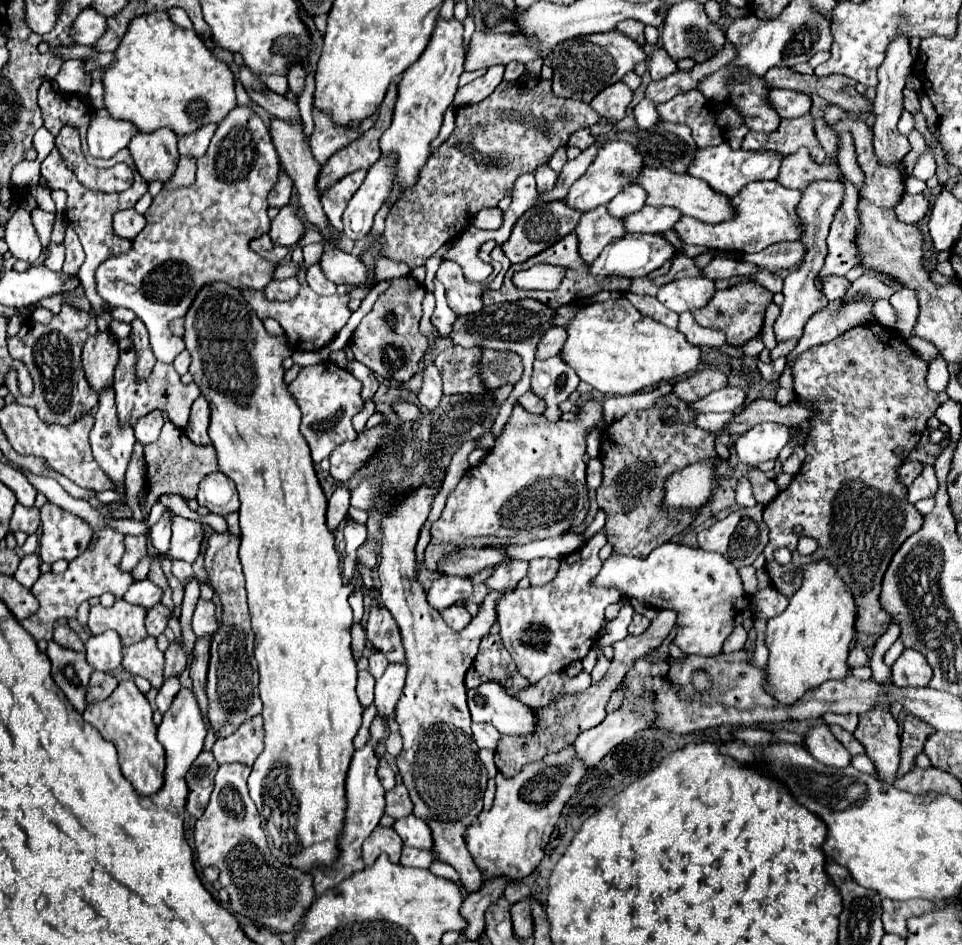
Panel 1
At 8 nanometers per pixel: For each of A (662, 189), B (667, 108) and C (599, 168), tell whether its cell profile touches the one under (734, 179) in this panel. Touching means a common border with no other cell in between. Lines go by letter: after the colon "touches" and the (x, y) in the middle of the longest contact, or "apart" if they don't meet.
A: touches (709, 185)
B: touches (711, 147)
C: apart

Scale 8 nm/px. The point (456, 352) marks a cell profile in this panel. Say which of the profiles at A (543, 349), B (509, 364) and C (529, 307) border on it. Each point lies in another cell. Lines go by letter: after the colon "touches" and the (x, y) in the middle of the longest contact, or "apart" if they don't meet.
A: apart
B: touches (477, 371)
C: touches (465, 347)

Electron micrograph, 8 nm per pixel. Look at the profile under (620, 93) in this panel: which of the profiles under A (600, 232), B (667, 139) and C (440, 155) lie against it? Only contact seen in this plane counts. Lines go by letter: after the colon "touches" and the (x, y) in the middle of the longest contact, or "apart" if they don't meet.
A: apart
B: apart
C: touches (595, 111)

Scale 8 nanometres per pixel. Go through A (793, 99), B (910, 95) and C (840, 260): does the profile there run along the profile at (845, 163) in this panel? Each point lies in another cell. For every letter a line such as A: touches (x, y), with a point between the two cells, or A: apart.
A: apart
B: apart
C: touches (850, 183)

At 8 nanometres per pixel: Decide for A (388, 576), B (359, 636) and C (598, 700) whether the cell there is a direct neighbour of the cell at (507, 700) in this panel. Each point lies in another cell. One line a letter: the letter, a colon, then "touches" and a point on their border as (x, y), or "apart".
A: touches (468, 706)
B: apart
C: touches (526, 735)

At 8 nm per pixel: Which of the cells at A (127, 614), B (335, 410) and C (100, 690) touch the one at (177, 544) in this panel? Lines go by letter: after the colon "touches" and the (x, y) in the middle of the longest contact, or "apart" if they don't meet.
A: apart
B: apart
C: apart

